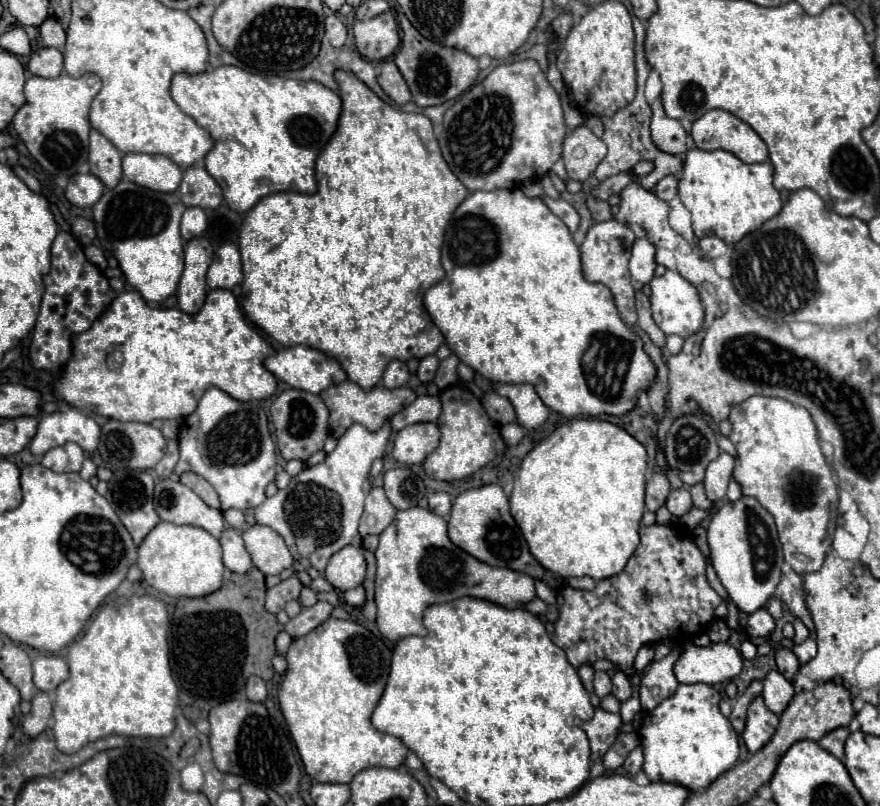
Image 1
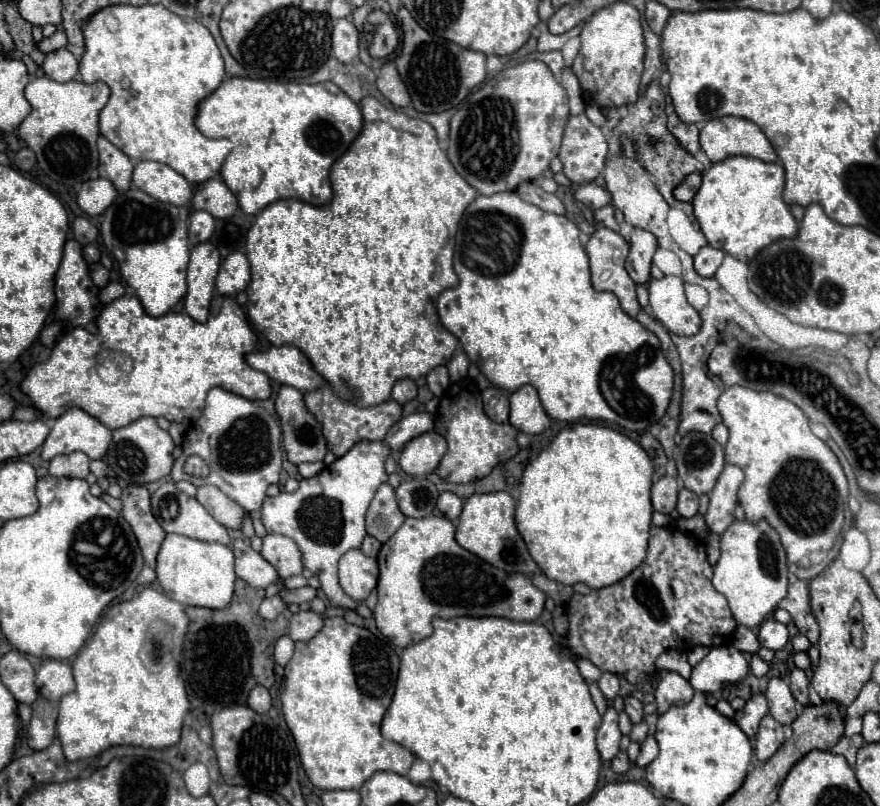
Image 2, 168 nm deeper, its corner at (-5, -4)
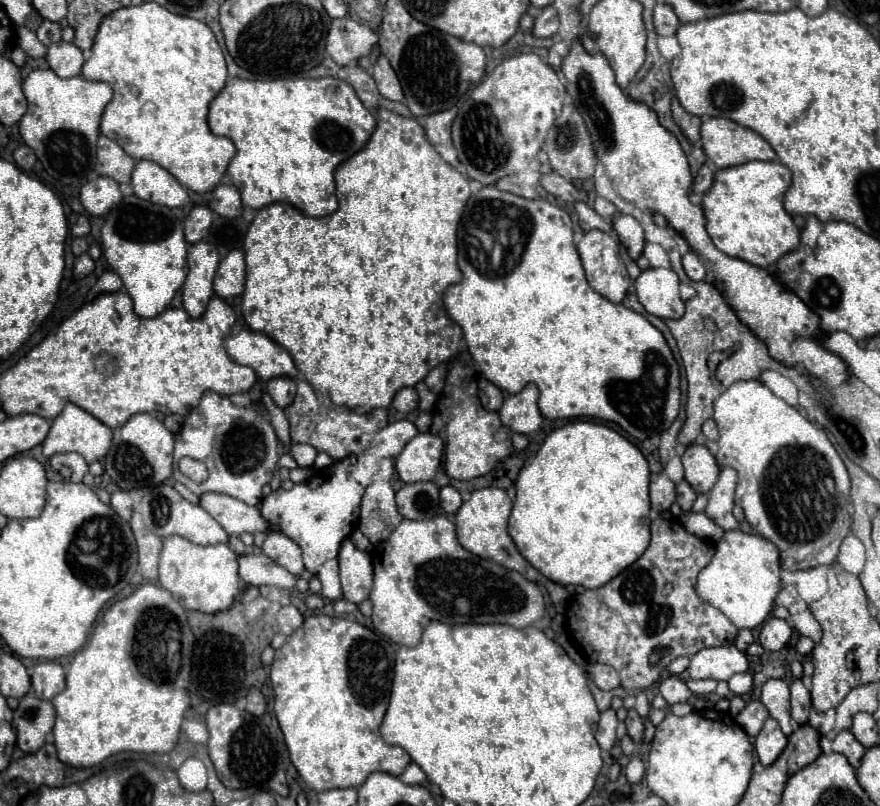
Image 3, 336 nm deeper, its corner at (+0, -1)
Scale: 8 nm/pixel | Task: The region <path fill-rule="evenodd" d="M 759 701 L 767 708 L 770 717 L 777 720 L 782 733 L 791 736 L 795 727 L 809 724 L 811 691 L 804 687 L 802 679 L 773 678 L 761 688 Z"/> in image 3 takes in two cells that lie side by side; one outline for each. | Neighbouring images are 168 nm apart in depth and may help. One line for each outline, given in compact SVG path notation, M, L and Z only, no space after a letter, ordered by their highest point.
M773 678L766 681L761 688L759 701L767 708L770 717L777 720L782 733L787 737L791 736L796 725L791 718L791 695L789 680Z
M792 679L789 682L791 695L791 718L797 727L809 724L811 711L811 691L804 687L802 679Z

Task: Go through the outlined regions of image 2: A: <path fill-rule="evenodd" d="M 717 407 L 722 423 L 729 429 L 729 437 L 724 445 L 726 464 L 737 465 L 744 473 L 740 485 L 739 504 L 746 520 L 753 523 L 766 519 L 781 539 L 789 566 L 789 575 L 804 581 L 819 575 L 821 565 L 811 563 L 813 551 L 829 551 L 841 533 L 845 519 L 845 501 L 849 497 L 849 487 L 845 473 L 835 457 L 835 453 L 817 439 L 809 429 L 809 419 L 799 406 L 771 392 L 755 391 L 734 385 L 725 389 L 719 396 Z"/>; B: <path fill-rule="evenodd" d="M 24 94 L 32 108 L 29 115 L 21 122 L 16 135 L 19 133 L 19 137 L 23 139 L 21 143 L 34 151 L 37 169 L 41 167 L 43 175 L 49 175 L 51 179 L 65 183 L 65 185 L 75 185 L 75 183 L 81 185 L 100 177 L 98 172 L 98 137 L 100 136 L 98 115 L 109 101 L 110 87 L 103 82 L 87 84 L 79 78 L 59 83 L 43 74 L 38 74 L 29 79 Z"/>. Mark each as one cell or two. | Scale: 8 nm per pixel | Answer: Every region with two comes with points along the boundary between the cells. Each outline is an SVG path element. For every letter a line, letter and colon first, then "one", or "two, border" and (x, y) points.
A: one
B: one

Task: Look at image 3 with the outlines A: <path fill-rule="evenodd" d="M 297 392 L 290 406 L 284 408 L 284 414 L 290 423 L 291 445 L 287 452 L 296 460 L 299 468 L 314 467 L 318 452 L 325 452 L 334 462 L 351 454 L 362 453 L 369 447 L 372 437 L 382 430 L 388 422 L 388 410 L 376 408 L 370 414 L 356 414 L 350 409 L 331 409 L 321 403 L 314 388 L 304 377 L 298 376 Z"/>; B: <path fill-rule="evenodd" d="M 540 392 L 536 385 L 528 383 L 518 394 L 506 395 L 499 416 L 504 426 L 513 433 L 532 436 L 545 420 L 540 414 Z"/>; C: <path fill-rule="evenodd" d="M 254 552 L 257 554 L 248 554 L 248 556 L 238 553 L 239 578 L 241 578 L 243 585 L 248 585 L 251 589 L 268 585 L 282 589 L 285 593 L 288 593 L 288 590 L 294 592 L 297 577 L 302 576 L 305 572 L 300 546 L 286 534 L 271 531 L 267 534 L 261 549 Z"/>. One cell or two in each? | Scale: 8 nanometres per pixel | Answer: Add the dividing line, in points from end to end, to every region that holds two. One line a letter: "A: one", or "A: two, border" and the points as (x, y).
A: two, border (292, 443), (308, 443), (317, 452)
B: one
C: two, border (259, 551), (278, 563), (297, 576)

